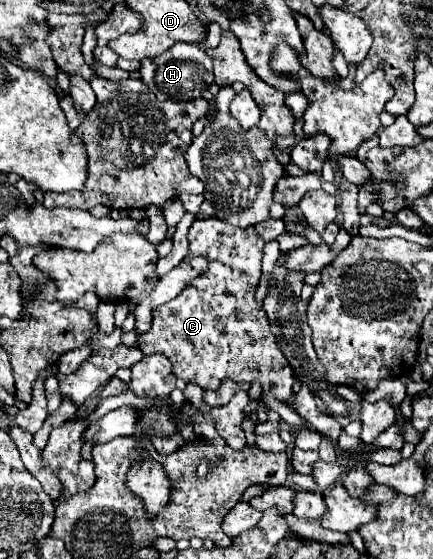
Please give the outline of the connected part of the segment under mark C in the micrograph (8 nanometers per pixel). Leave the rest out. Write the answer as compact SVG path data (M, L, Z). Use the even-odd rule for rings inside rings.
M207 218L197 220L189 228L189 258L197 256L197 252L203 252L209 256L209 268L191 282L175 300L157 306L153 310L153 322L151 328L145 334L139 334L139 348L143 356L151 356L155 352L165 354L173 364L173 374L177 378L183 378L185 382L193 382L201 386L203 390L217 392L223 380L233 382L259 382L263 386L265 394L275 396L279 402L289 404L293 400L293 384L295 374L285 356L281 354L277 340L271 332L269 318L265 310L255 302L255 288L261 278L261 258L263 258L263 240L255 234L251 228L239 228L231 226L225 220L219 218Z

